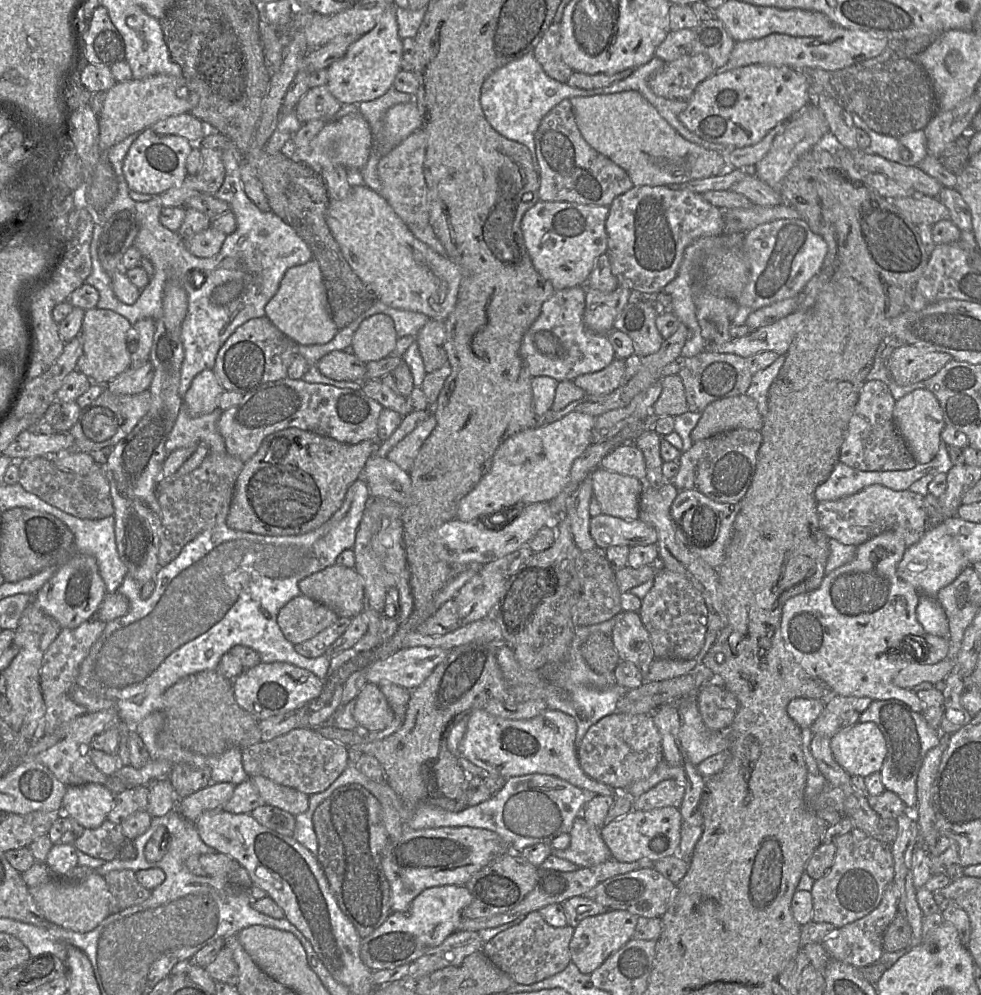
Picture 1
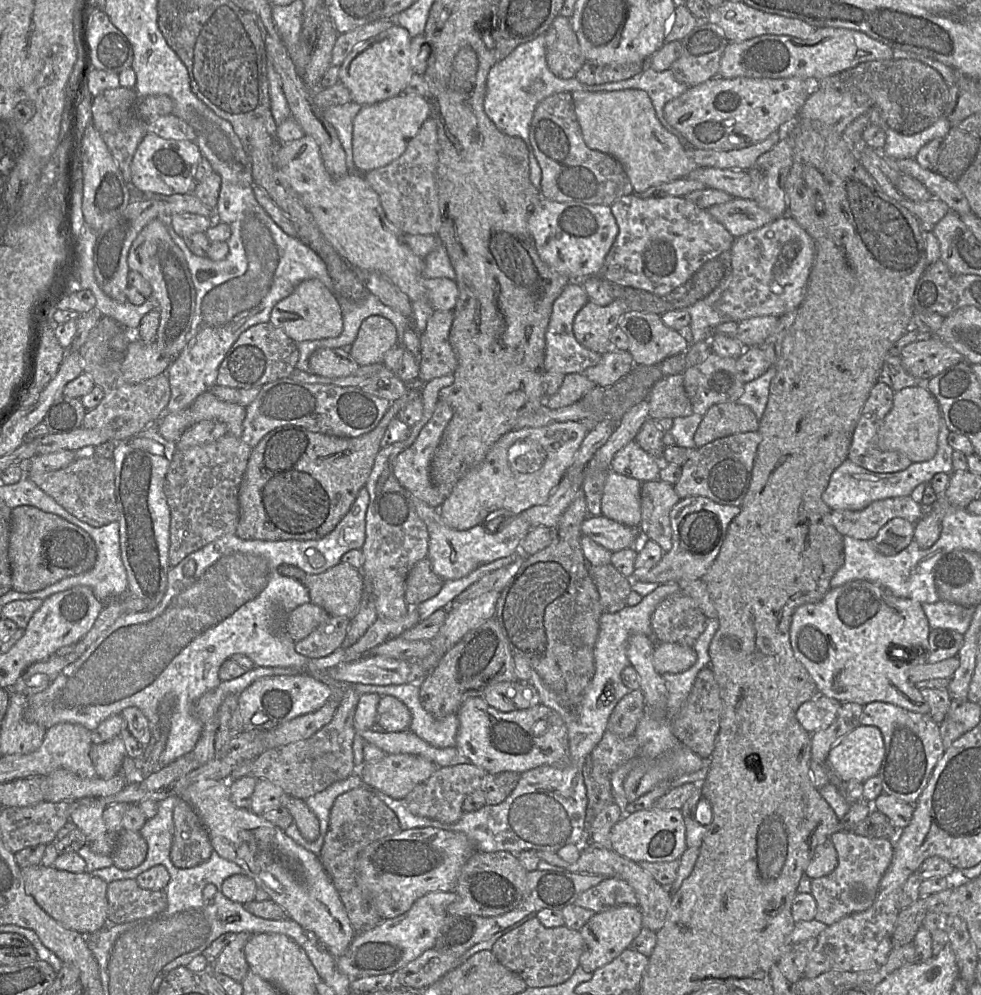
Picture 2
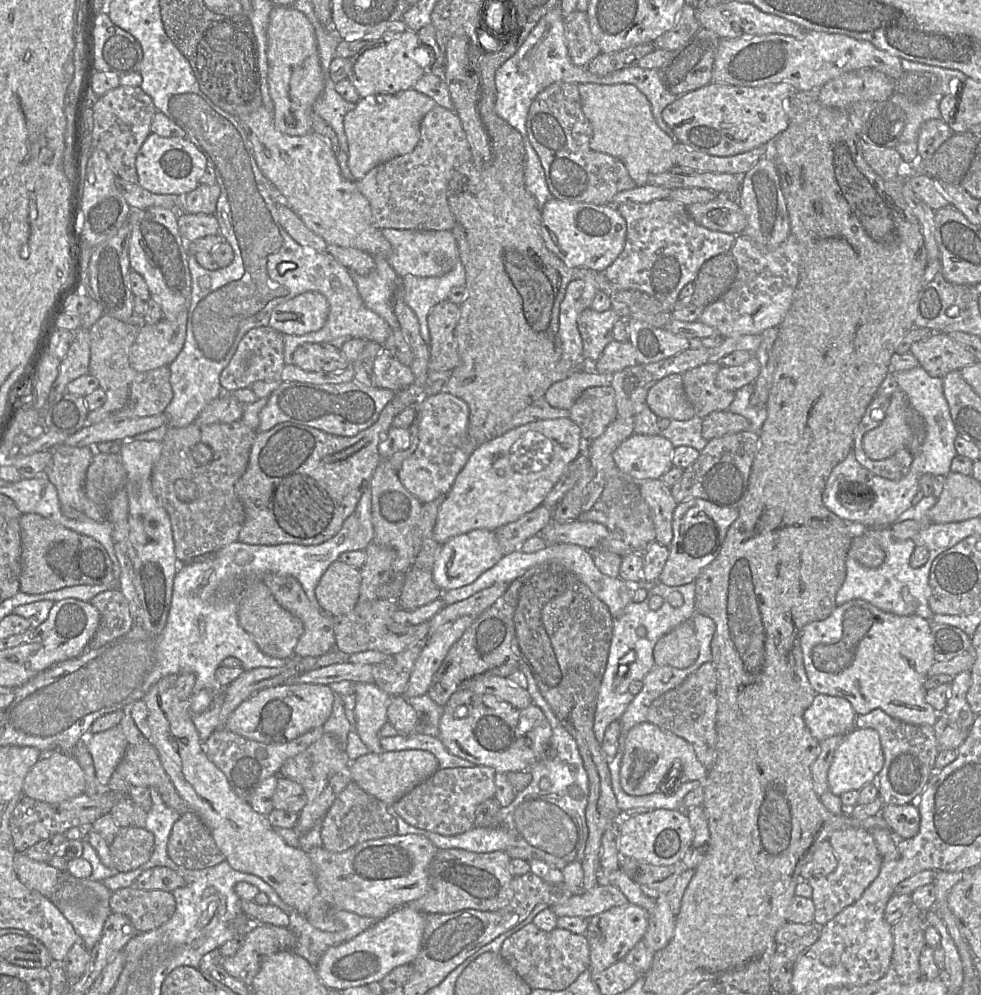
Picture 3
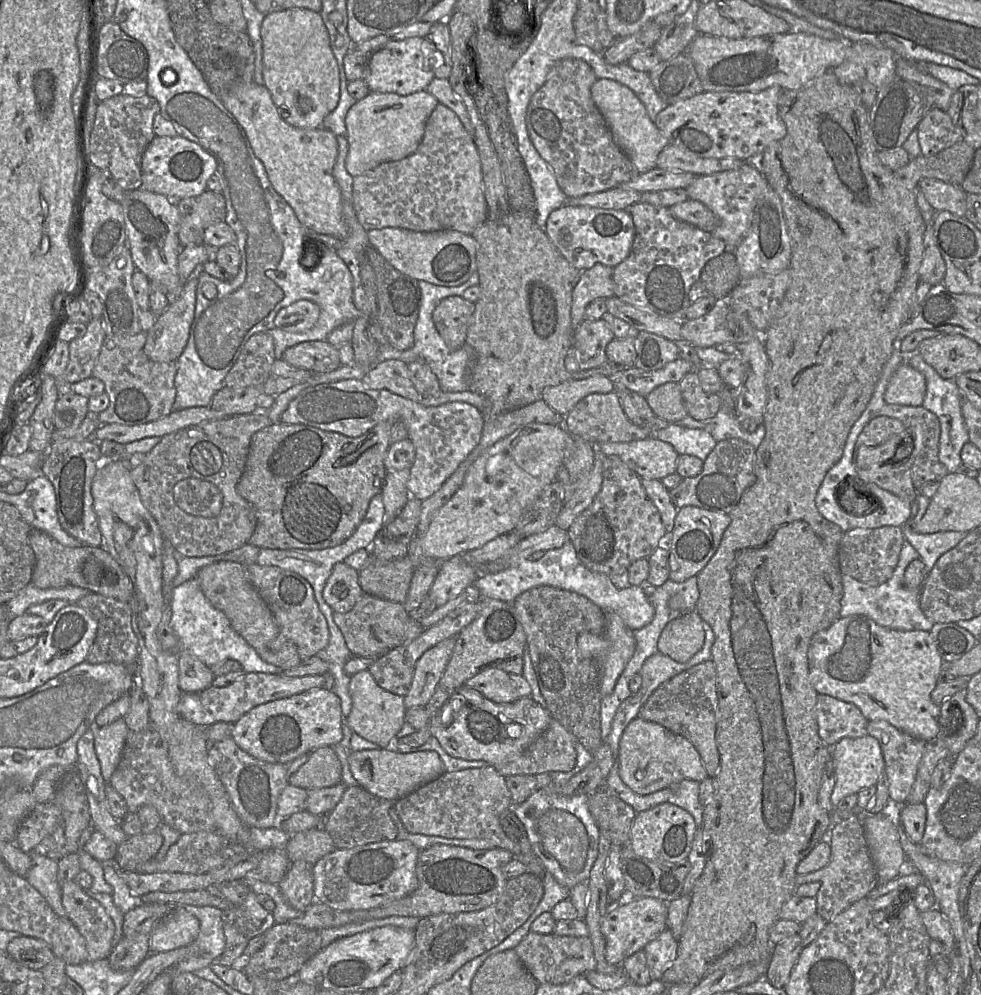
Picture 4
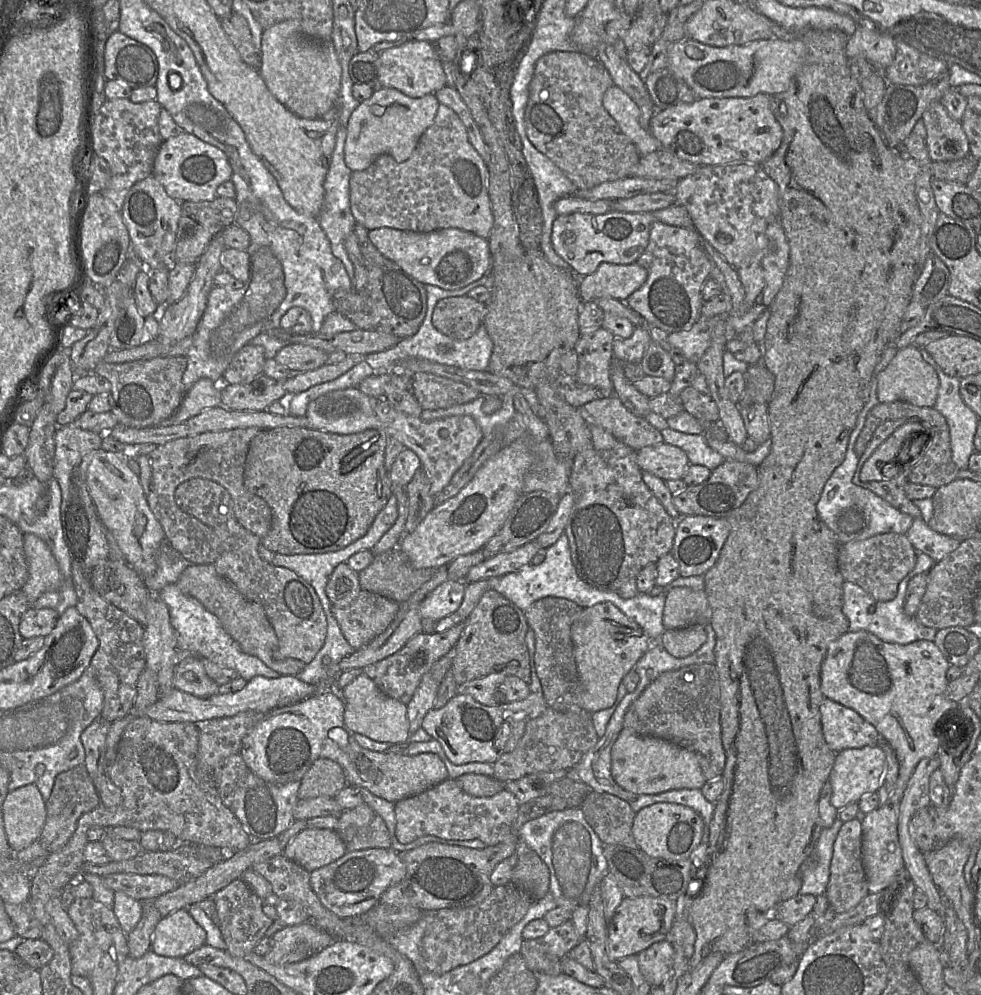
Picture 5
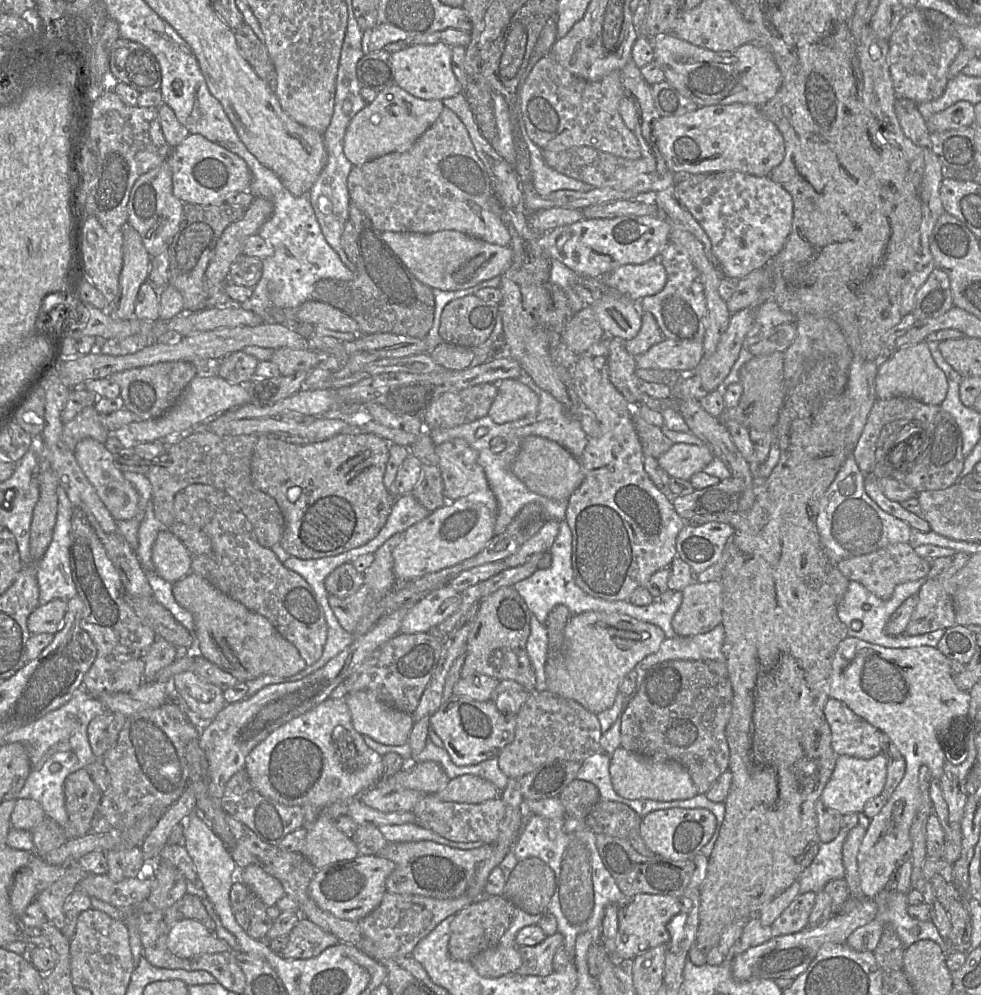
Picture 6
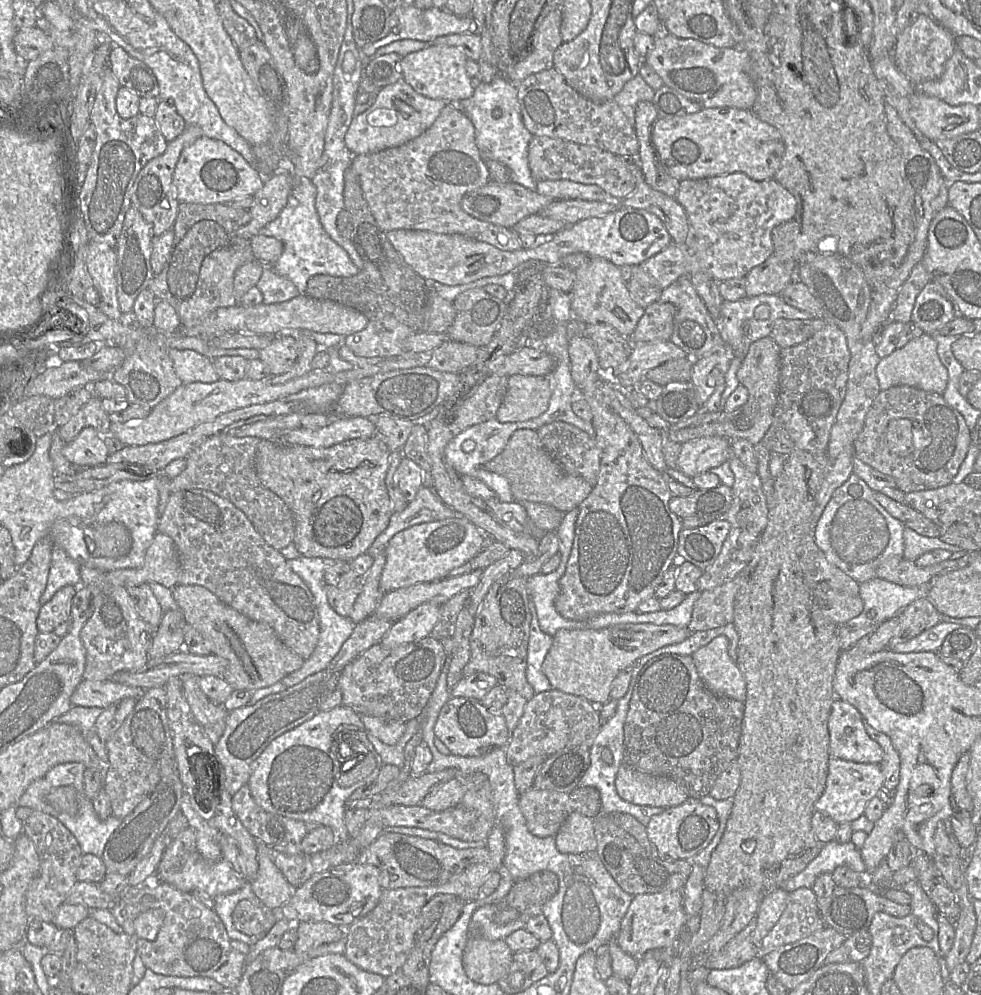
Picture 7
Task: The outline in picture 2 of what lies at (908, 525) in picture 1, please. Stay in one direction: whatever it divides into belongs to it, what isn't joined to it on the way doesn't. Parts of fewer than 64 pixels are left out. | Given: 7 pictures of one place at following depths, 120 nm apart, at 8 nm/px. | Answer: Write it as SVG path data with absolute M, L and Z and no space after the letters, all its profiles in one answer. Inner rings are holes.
M911 496L877 500L862 510L832 510L831 512L831 520L837 531L843 536L859 540L874 539L879 530L892 519L901 518L916 524L923 516L923 505L915 502Z

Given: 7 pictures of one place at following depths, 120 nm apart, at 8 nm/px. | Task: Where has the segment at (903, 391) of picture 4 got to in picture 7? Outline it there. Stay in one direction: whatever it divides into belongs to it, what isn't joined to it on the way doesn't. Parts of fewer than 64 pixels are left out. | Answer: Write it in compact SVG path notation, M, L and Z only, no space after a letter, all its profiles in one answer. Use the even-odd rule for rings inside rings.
M927 333L910 340L902 348L897 348L890 355L881 358L876 368L876 375L881 390L896 385L907 385L943 395L948 384L948 371L939 359L937 342L934 335Z

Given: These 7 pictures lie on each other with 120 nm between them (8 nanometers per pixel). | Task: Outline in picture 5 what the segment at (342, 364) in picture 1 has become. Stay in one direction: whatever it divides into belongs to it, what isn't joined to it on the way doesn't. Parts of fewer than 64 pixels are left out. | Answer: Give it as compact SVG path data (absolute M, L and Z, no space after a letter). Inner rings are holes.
M288 344L278 351L274 359L293 373L318 369L326 364L328 354L303 344Z

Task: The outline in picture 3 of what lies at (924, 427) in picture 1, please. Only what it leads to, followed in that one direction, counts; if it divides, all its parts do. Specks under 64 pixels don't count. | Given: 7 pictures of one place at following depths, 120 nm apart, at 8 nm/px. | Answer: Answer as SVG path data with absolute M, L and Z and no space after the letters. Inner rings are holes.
M900 389L890 396L884 420L863 437L863 450L870 459L883 460L901 449L908 449L913 435L907 422L907 409L910 407L906 394Z

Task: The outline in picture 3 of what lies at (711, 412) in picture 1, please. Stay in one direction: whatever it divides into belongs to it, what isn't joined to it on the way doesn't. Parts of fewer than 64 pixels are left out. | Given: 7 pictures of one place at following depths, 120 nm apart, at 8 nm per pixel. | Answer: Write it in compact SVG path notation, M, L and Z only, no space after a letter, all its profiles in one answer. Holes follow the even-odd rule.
M729 410L716 411L702 419L702 436L707 441L727 434L747 431L750 422Z

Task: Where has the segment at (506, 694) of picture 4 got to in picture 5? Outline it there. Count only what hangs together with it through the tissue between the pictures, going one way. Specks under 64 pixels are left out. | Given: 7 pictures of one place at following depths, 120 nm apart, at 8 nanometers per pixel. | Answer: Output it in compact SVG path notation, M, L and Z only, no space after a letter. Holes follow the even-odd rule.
M491 673L487 676L475 678L457 686L457 693L466 694L477 702L492 706L500 702L498 693L502 690L502 683L506 675L502 673Z

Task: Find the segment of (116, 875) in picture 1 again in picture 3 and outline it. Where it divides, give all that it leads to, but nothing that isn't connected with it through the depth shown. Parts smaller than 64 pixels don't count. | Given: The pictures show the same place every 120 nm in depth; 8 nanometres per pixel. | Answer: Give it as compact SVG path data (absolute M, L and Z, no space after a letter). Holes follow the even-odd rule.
M133 885L113 891L110 908L112 913L126 915L137 932L147 932L170 920L176 901L172 892L141 890Z

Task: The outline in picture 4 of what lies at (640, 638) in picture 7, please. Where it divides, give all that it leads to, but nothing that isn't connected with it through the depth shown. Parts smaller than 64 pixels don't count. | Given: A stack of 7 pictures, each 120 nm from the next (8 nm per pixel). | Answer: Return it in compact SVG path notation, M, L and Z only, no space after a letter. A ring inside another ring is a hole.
M605 612L605 629L600 635L587 632L577 638L582 656L595 659L599 665L599 690L602 697L610 695L632 658L636 641L632 631L615 612Z

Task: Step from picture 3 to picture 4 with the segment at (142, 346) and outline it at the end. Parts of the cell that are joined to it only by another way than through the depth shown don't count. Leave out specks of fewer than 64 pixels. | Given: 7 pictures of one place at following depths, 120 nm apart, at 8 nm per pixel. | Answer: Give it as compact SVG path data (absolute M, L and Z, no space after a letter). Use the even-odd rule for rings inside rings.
M196 268L184 283L181 295L169 303L146 332L143 351L150 360L177 361L185 349L195 314L198 273Z

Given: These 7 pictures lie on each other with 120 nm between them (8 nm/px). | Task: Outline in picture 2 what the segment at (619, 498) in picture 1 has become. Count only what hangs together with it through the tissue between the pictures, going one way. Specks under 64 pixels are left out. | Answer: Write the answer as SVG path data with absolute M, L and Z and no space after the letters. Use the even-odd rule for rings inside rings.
M609 471L601 498L601 515L630 527L639 527L641 521L642 482L613 471Z

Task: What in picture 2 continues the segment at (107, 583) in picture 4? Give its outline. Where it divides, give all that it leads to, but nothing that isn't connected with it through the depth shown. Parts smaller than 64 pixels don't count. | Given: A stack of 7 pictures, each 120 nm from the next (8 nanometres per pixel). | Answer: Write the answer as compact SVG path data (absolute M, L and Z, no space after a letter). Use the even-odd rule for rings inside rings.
M22 505L11 510L8 559L12 589L30 593L89 571L96 562L97 548L90 535L80 527L56 514Z

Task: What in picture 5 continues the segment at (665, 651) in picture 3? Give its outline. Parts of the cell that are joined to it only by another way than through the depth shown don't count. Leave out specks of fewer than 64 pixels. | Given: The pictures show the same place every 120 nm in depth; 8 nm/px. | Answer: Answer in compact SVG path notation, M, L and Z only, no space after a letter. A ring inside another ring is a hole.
M696 624L686 628L665 630L661 636L661 643L673 657L684 658L698 650L706 639L704 624Z

